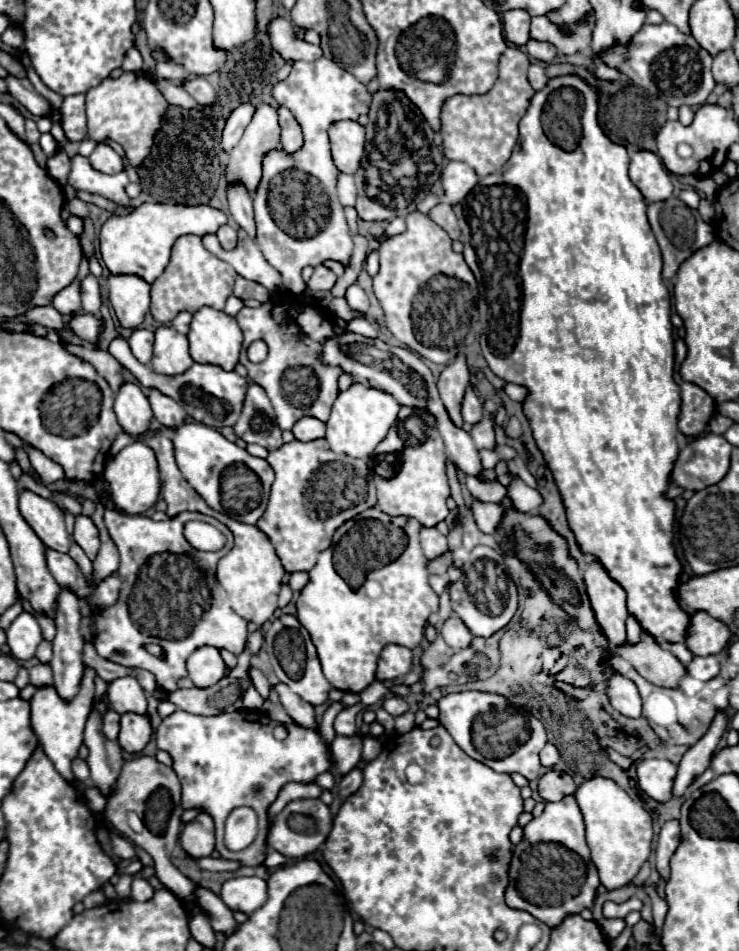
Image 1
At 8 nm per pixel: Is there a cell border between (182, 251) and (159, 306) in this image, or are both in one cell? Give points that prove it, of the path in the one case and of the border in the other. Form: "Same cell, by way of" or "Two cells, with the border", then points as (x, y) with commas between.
Same cell, by way of (157, 299)

